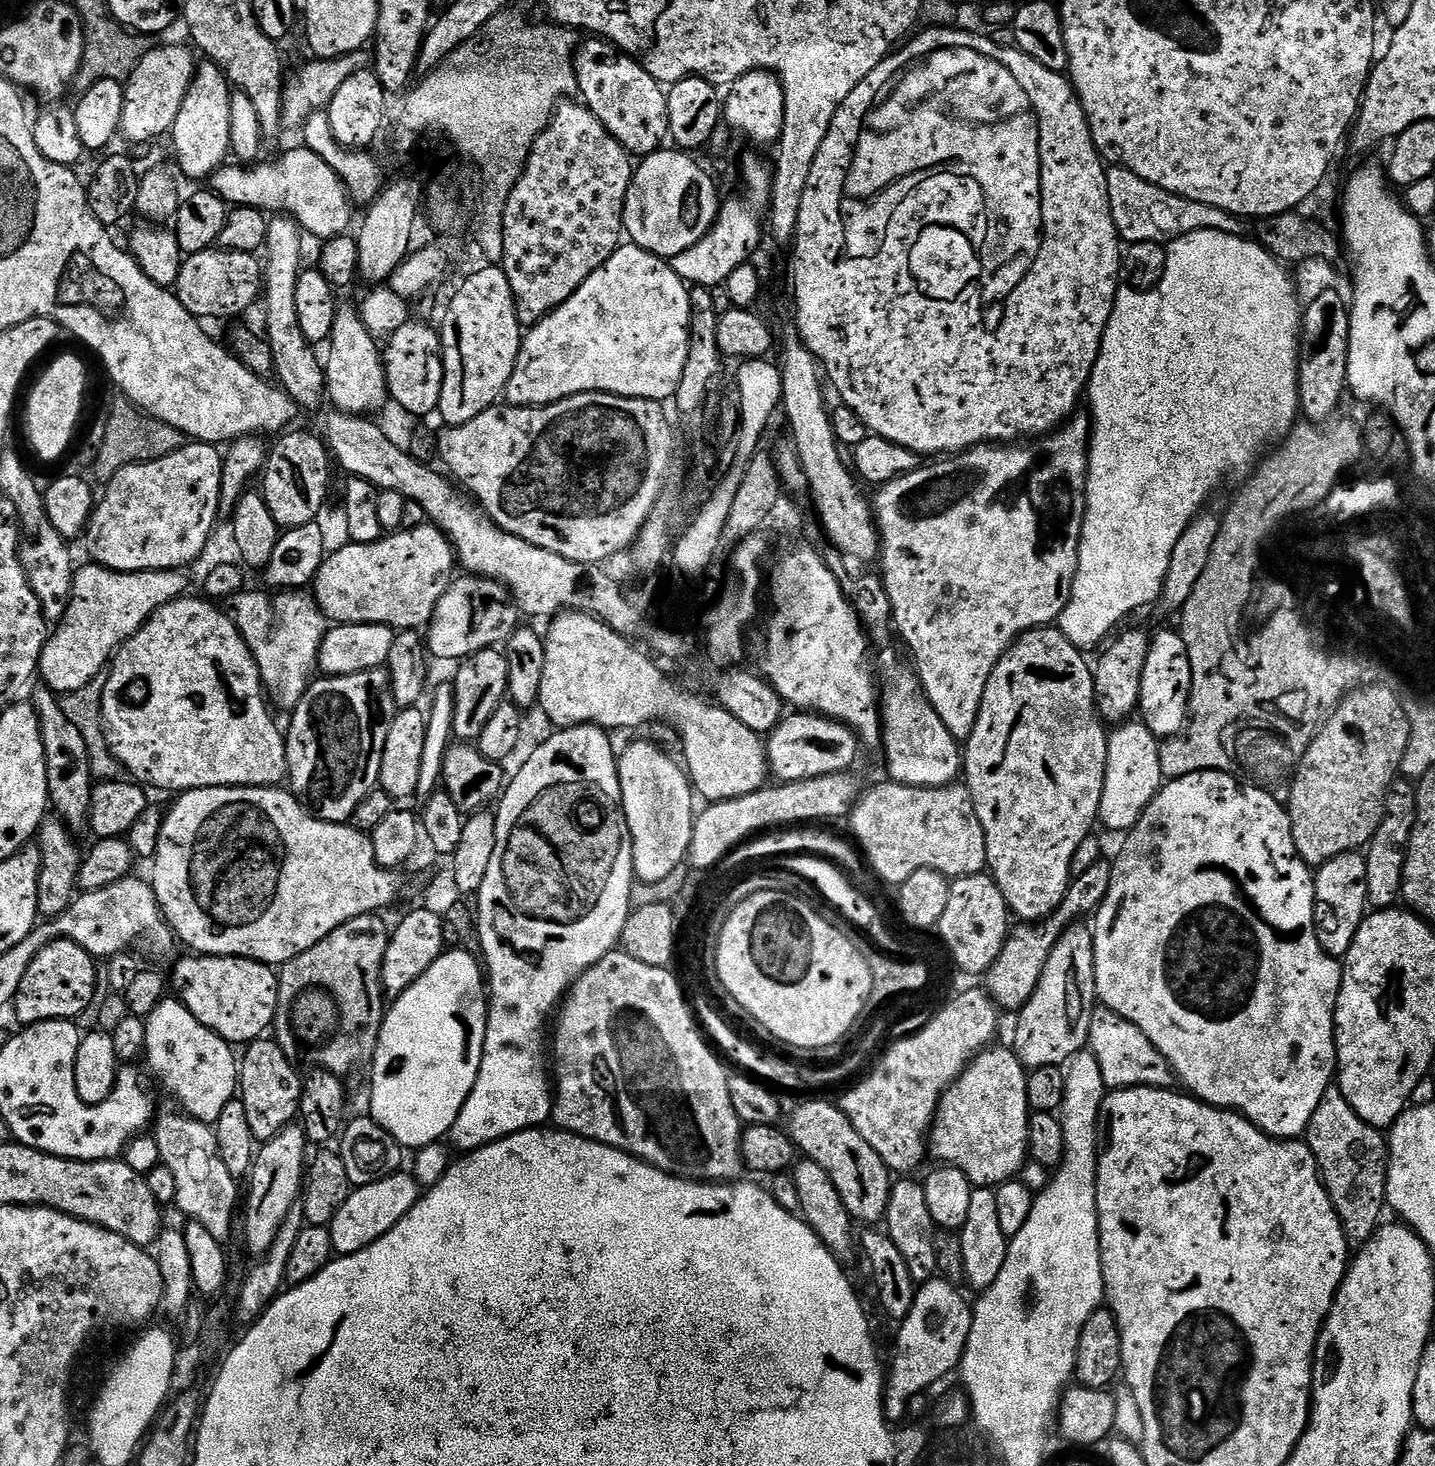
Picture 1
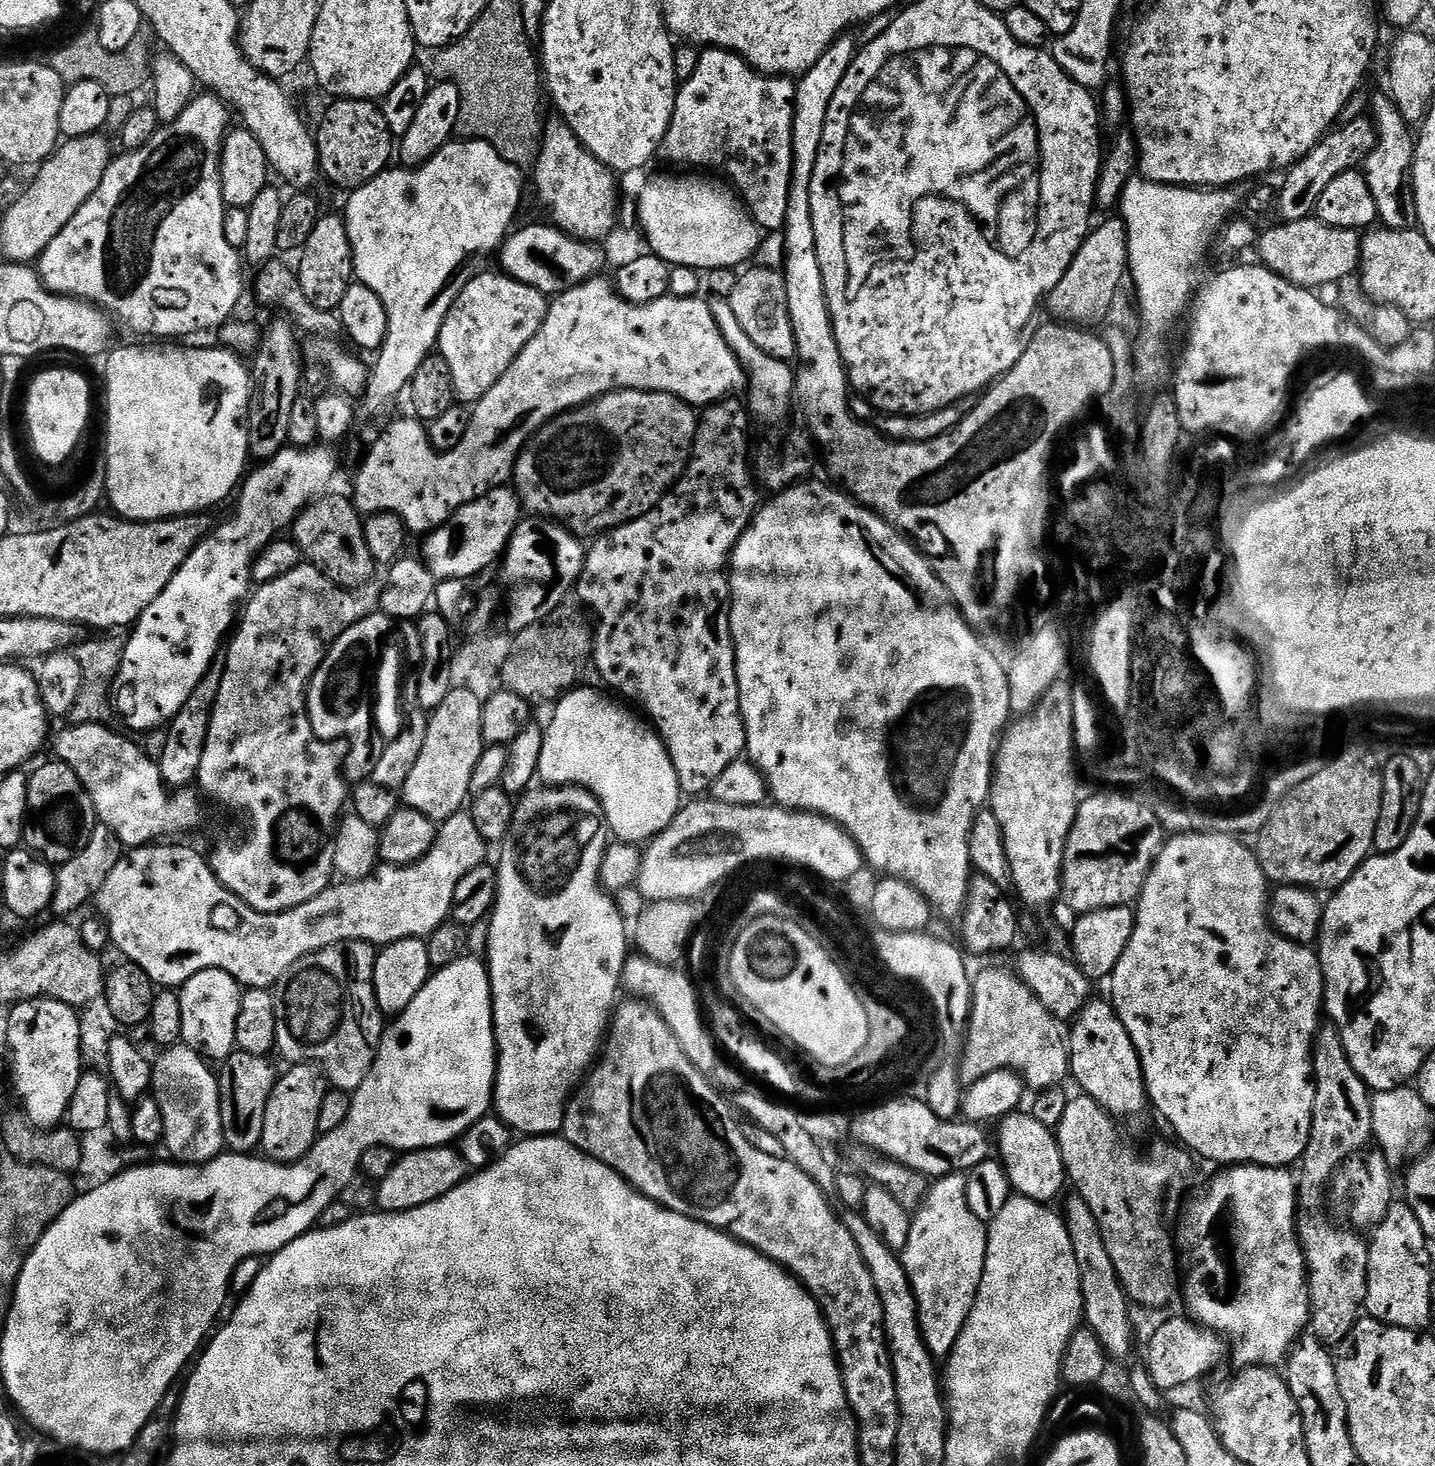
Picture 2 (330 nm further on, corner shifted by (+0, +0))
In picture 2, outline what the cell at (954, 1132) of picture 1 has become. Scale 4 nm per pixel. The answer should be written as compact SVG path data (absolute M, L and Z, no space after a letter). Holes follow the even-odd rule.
M1023 1110L1009 1112L999 1121L997 1128L1000 1129L996 1136L994 1132L994 1148L1000 1151L998 1159L1004 1165L1011 1191L1015 1195L1025 1196L1027 1200L1051 1205L1051 1200L1066 1188L1064 1167L1053 1129L1042 1126L1042 1122L1034 1122L1034 1118L1030 1118Z

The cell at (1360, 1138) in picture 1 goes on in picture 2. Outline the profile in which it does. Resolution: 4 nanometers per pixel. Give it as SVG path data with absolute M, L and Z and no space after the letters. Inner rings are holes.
M1324 1026L1316 1033L1316 1039L1312 1042L1312 1079L1316 1086L1314 1094L1314 1106L1312 1107L1312 1125L1310 1126L1310 1134L1308 1135L1308 1145L1302 1157L1302 1165L1304 1169L1298 1172L1298 1219L1296 1222L1296 1235L1300 1237L1300 1249L1304 1251L1304 1266L1308 1273L1308 1310L1310 1313L1310 1332L1315 1336L1321 1344L1325 1346L1333 1346L1332 1344L1343 1345L1345 1341L1351 1337L1352 1327L1356 1325L1357 1320L1361 1319L1362 1313L1365 1311L1364 1299L1367 1297L1367 1254L1369 1241L1365 1239L1359 1231L1353 1230L1348 1226L1341 1226L1339 1223L1328 1221L1330 1219L1327 1211L1320 1212L1320 1207L1326 1204L1326 1189L1329 1187L1330 1181L1333 1179L1333 1172L1341 1163L1353 1154L1359 1153L1359 1148L1363 1146L1367 1140L1373 1139L1372 1135L1372 1096L1370 1089L1364 1085L1362 1078L1354 1070L1354 1066L1350 1066L1350 1058L1346 1054L1346 1046L1342 1046L1342 1038L1340 1031L1334 1026Z

